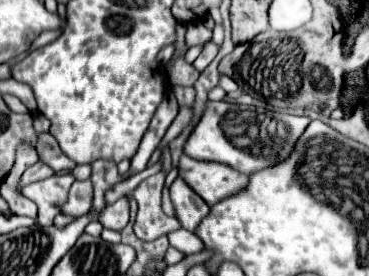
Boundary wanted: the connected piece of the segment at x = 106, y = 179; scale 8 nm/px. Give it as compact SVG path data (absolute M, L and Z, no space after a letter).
M99 160L99 162L93 162L91 164L93 168L93 174L91 174L91 182L93 182L93 188L95 188L95 204L93 204L93 210L89 212L91 214L91 220L99 220L99 214L105 210L107 202L105 202L105 192L111 190L115 184L123 182L121 174L117 172L117 164L115 162L109 162L109 160Z

